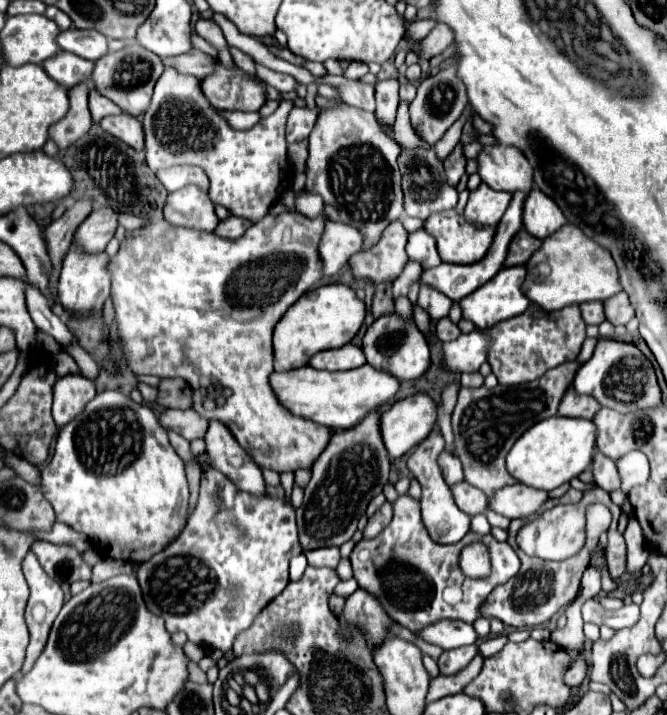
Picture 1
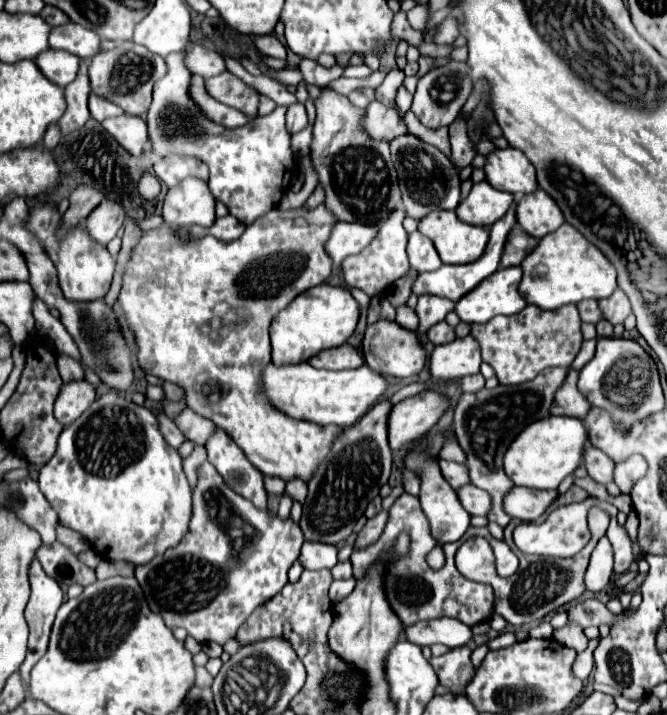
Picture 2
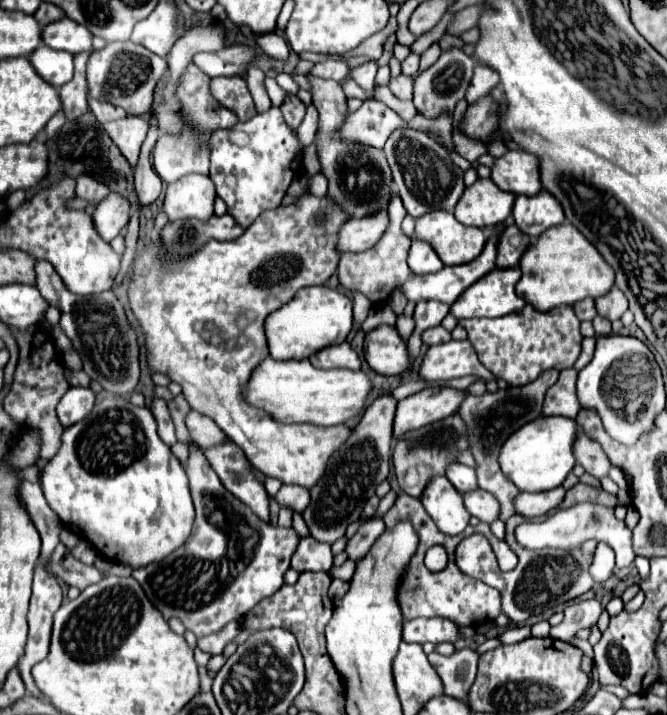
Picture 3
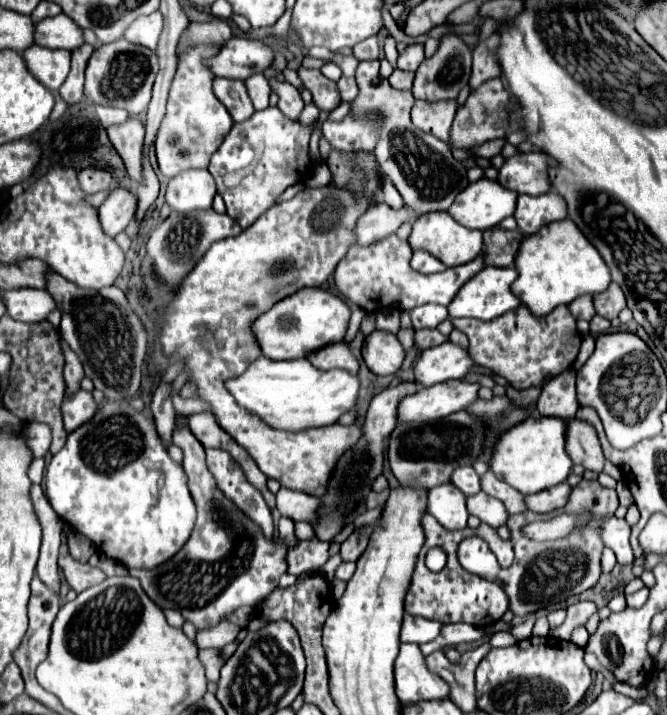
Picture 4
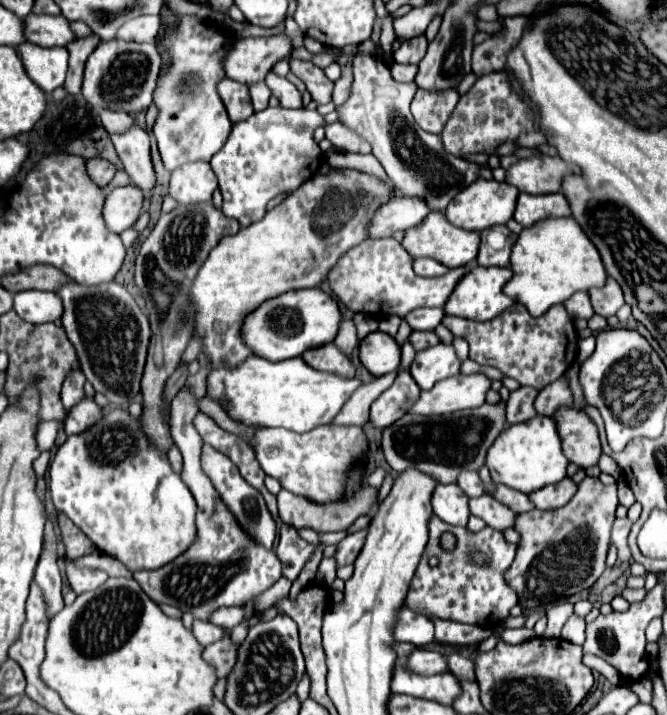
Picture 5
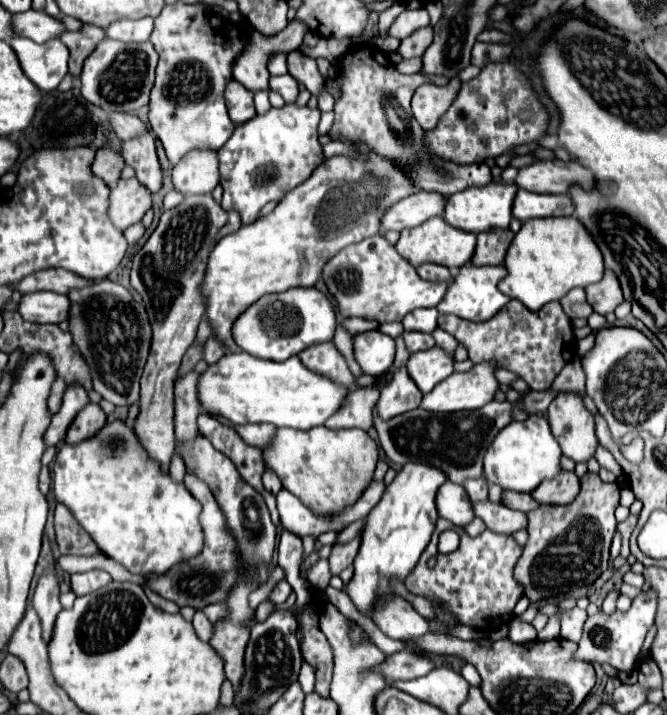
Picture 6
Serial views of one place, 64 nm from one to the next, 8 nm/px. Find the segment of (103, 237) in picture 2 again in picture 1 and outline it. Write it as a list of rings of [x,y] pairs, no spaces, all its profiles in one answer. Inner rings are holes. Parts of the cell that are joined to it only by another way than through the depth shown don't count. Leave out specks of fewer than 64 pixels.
[[[112,208],[94,210],[76,230],[72,244],[80,246],[86,254],[104,252],[118,228],[118,214]]]

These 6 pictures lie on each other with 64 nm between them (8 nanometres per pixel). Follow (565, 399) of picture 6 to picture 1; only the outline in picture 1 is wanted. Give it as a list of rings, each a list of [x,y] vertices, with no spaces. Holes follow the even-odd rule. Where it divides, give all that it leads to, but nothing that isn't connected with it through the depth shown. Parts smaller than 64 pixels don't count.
[[[600,452],[594,454],[592,470],[594,470],[596,484],[600,488],[604,488],[606,492],[614,492],[614,490],[620,490],[622,488],[622,480],[620,480],[620,474],[618,474],[616,464],[610,458],[604,458]]]

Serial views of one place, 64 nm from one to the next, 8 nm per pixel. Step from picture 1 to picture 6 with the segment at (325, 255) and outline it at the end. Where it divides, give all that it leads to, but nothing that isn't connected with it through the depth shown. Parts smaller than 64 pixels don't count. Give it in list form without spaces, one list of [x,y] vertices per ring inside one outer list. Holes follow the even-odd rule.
[[[414,192],[412,196],[402,198],[394,206],[390,206],[380,218],[380,234],[388,230],[402,232],[404,228],[414,228],[426,222],[432,216],[440,216],[444,212],[444,198],[430,192]]]

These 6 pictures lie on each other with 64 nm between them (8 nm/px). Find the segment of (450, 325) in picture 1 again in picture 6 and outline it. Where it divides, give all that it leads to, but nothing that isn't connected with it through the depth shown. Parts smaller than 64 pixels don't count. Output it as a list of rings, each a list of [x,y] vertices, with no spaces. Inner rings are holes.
[[[404,332],[404,340],[406,340],[408,352],[426,350],[426,348],[432,348],[436,344],[432,334],[424,334],[424,332]]]

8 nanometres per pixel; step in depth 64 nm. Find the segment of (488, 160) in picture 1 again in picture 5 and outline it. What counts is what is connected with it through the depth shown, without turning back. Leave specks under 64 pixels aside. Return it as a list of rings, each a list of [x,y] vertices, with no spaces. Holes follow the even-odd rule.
[[[536,154],[512,164],[506,170],[506,182],[516,186],[520,192],[550,194],[560,190],[564,172],[572,172],[572,166],[568,166],[562,158]]]

